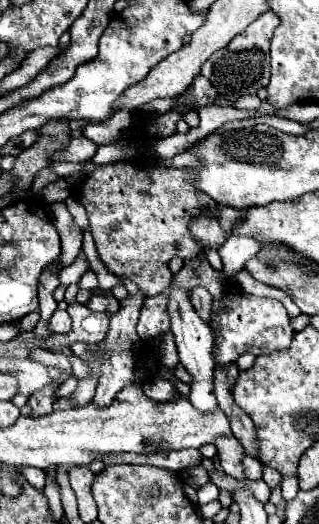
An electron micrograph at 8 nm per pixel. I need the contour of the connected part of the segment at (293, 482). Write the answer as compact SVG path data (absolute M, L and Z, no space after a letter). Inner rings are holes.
M285 476L281 480L281 492L285 501L292 500L300 490L297 476Z

